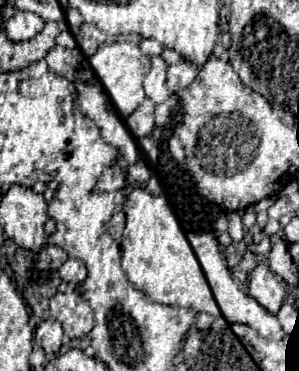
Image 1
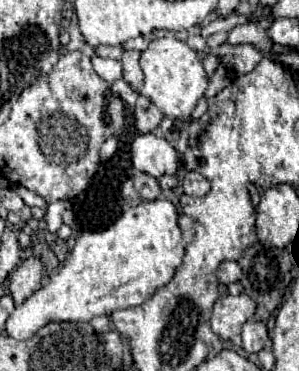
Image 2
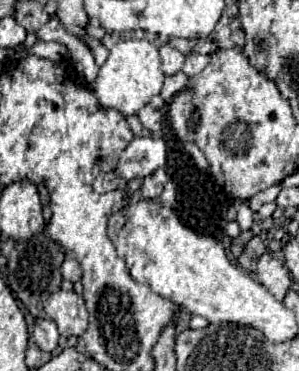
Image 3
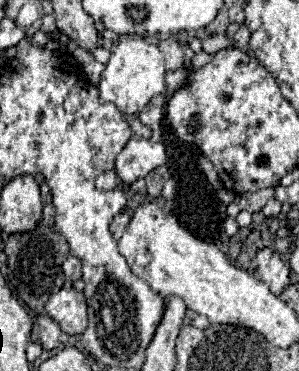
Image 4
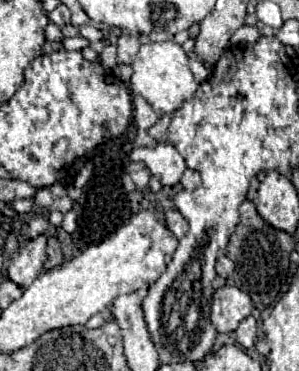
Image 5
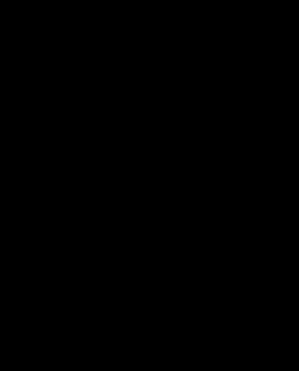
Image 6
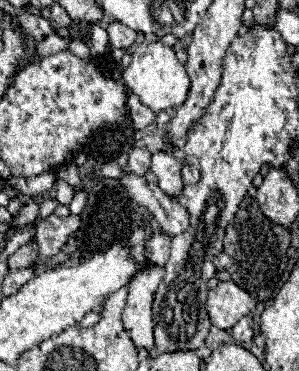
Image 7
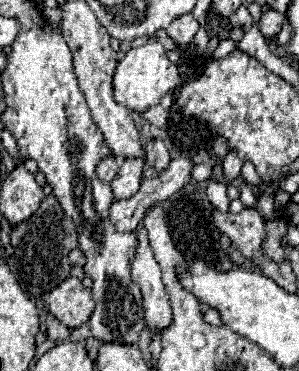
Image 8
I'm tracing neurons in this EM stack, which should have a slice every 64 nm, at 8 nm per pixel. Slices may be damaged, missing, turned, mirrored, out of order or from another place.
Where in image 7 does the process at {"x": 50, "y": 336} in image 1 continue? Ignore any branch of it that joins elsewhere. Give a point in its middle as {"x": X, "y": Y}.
{"x": 244, "y": 332}

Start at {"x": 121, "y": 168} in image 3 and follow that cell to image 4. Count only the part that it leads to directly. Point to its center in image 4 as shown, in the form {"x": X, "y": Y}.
{"x": 140, "y": 156}

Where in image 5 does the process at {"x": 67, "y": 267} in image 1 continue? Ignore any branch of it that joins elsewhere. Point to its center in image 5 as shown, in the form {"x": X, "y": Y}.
{"x": 225, "y": 267}

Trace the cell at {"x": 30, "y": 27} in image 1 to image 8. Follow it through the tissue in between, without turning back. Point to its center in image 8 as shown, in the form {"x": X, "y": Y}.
{"x": 3, "y": 31}

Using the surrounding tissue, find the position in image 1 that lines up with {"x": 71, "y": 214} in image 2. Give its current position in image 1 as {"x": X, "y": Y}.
{"x": 219, "y": 219}

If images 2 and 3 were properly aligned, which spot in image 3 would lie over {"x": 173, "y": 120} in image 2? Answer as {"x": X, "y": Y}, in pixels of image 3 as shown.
{"x": 125, "y": 120}

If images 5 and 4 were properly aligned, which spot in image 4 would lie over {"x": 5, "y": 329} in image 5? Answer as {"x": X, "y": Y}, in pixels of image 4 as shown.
{"x": 293, "y": 329}

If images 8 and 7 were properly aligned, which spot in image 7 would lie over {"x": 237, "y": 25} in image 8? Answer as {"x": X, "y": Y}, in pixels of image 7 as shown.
{"x": 61, "y": 25}

